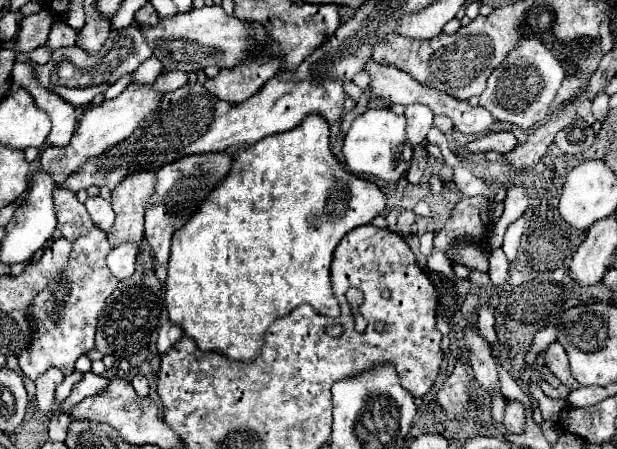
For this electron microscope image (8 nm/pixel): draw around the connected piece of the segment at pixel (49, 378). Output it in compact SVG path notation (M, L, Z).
M48 368L36 378L36 402L40 410L50 412L54 404L54 390L64 380L64 374L58 368Z

